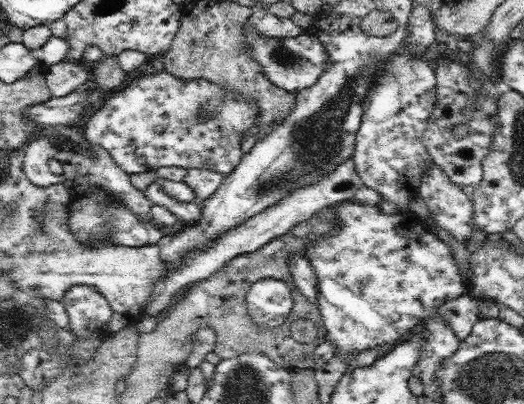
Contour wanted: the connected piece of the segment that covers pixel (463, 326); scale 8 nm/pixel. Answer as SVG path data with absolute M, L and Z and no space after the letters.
M462 294L455 299L448 299L437 310L450 324L458 340L464 340L480 319L477 299L468 294Z

